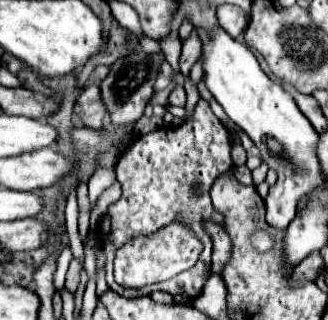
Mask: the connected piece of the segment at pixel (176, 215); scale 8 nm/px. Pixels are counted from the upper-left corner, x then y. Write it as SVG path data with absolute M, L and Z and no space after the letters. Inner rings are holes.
M199 99L193 117L183 125L163 125L147 135L137 137L117 159L115 173L117 181L123 187L123 195L117 203L109 205L107 213L101 219L101 249L105 253L105 271L107 271L107 285L117 291L123 297L139 297L149 295L151 291L167 291L171 295L183 295L183 297L197 297L205 285L207 273L211 269L211 239L203 231L203 221L213 219L221 223L221 215L213 209L209 199L209 189L213 181L229 171L233 167L231 161L231 141L229 131L225 125L213 115L209 103L205 99ZM181 221L183 225L189 225L199 241L203 243L203 253L195 267L189 271L183 271L175 279L157 283L157 285L145 285L141 289L125 289L115 283L113 279L113 257L115 251L129 239L137 235L150 235L165 225Z

